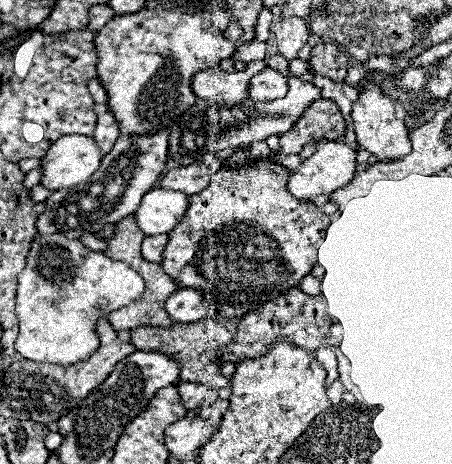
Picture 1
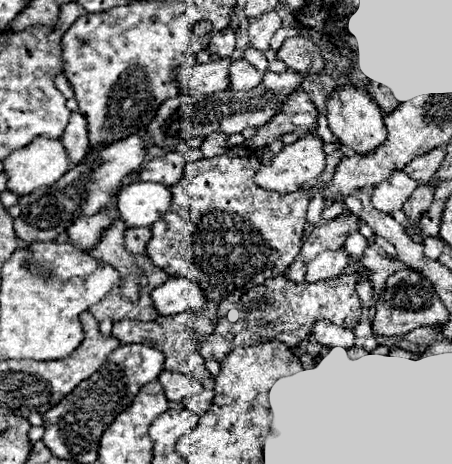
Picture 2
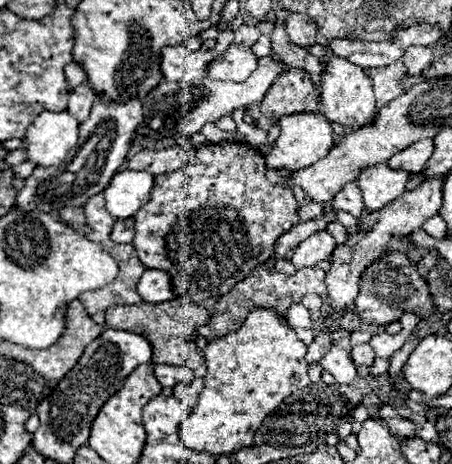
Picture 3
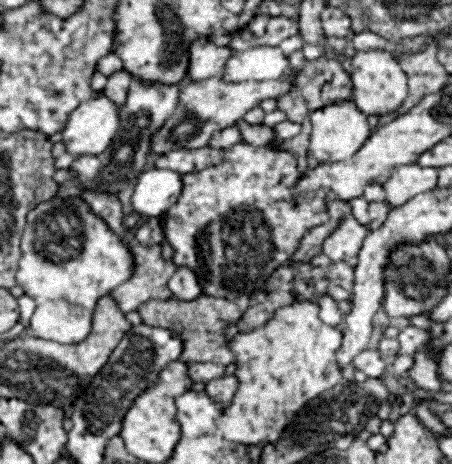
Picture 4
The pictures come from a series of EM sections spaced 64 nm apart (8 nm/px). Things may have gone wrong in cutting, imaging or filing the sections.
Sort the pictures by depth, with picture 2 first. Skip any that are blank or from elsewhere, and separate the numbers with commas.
2, 1, 3, 4

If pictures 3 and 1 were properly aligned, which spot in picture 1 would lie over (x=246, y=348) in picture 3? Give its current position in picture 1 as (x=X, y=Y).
(x=270, y=371)

